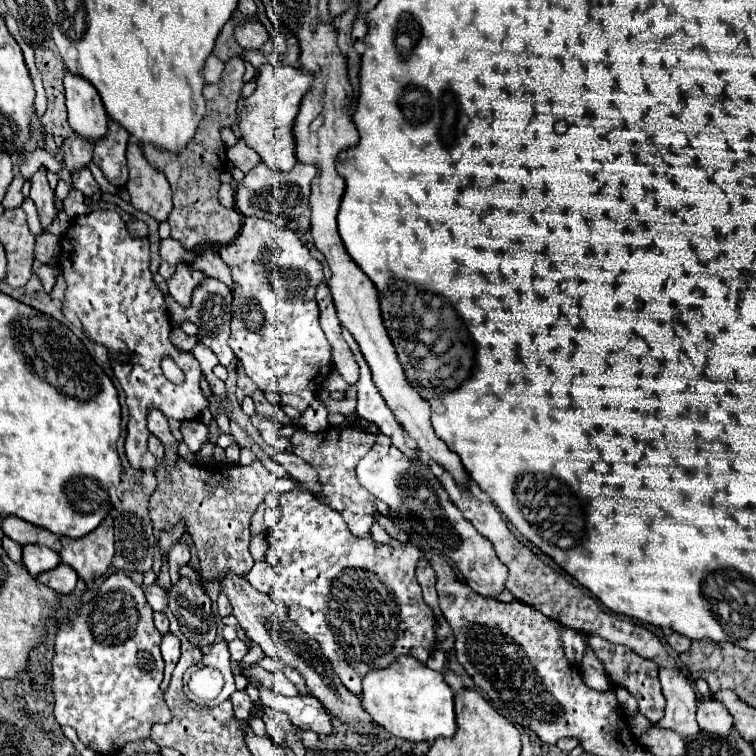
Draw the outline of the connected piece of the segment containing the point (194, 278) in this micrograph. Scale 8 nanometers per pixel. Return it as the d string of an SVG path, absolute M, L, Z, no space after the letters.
M180 262L176 266L176 272L174 276L168 280L168 292L170 296L182 304L182 306L188 306L190 304L190 296L192 296L192 290L202 282L206 280L208 276L204 276L204 272L200 270L194 270L188 262Z

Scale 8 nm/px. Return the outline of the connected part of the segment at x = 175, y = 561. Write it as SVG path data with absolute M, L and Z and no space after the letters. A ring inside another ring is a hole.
M176 542L174 548L170 550L170 556L168 556L168 564L170 564L170 578L172 578L172 584L176 584L180 580L180 568L186 566L190 560L190 550L184 542Z

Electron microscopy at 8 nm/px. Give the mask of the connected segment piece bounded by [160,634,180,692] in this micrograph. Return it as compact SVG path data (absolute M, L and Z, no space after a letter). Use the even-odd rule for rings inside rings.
M174 634L162 636L162 658L166 662L166 668L164 668L164 680L162 680L160 690L164 692L168 688L168 684L170 684L172 670L174 670L178 658L180 658L180 640Z

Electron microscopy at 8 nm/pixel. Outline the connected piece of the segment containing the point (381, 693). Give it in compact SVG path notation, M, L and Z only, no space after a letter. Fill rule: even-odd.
M400 656L388 668L368 672L362 680L360 700L372 720L388 730L392 736L410 742L432 742L436 738L450 738L456 734L452 688L444 680L442 672L430 670L412 656Z

